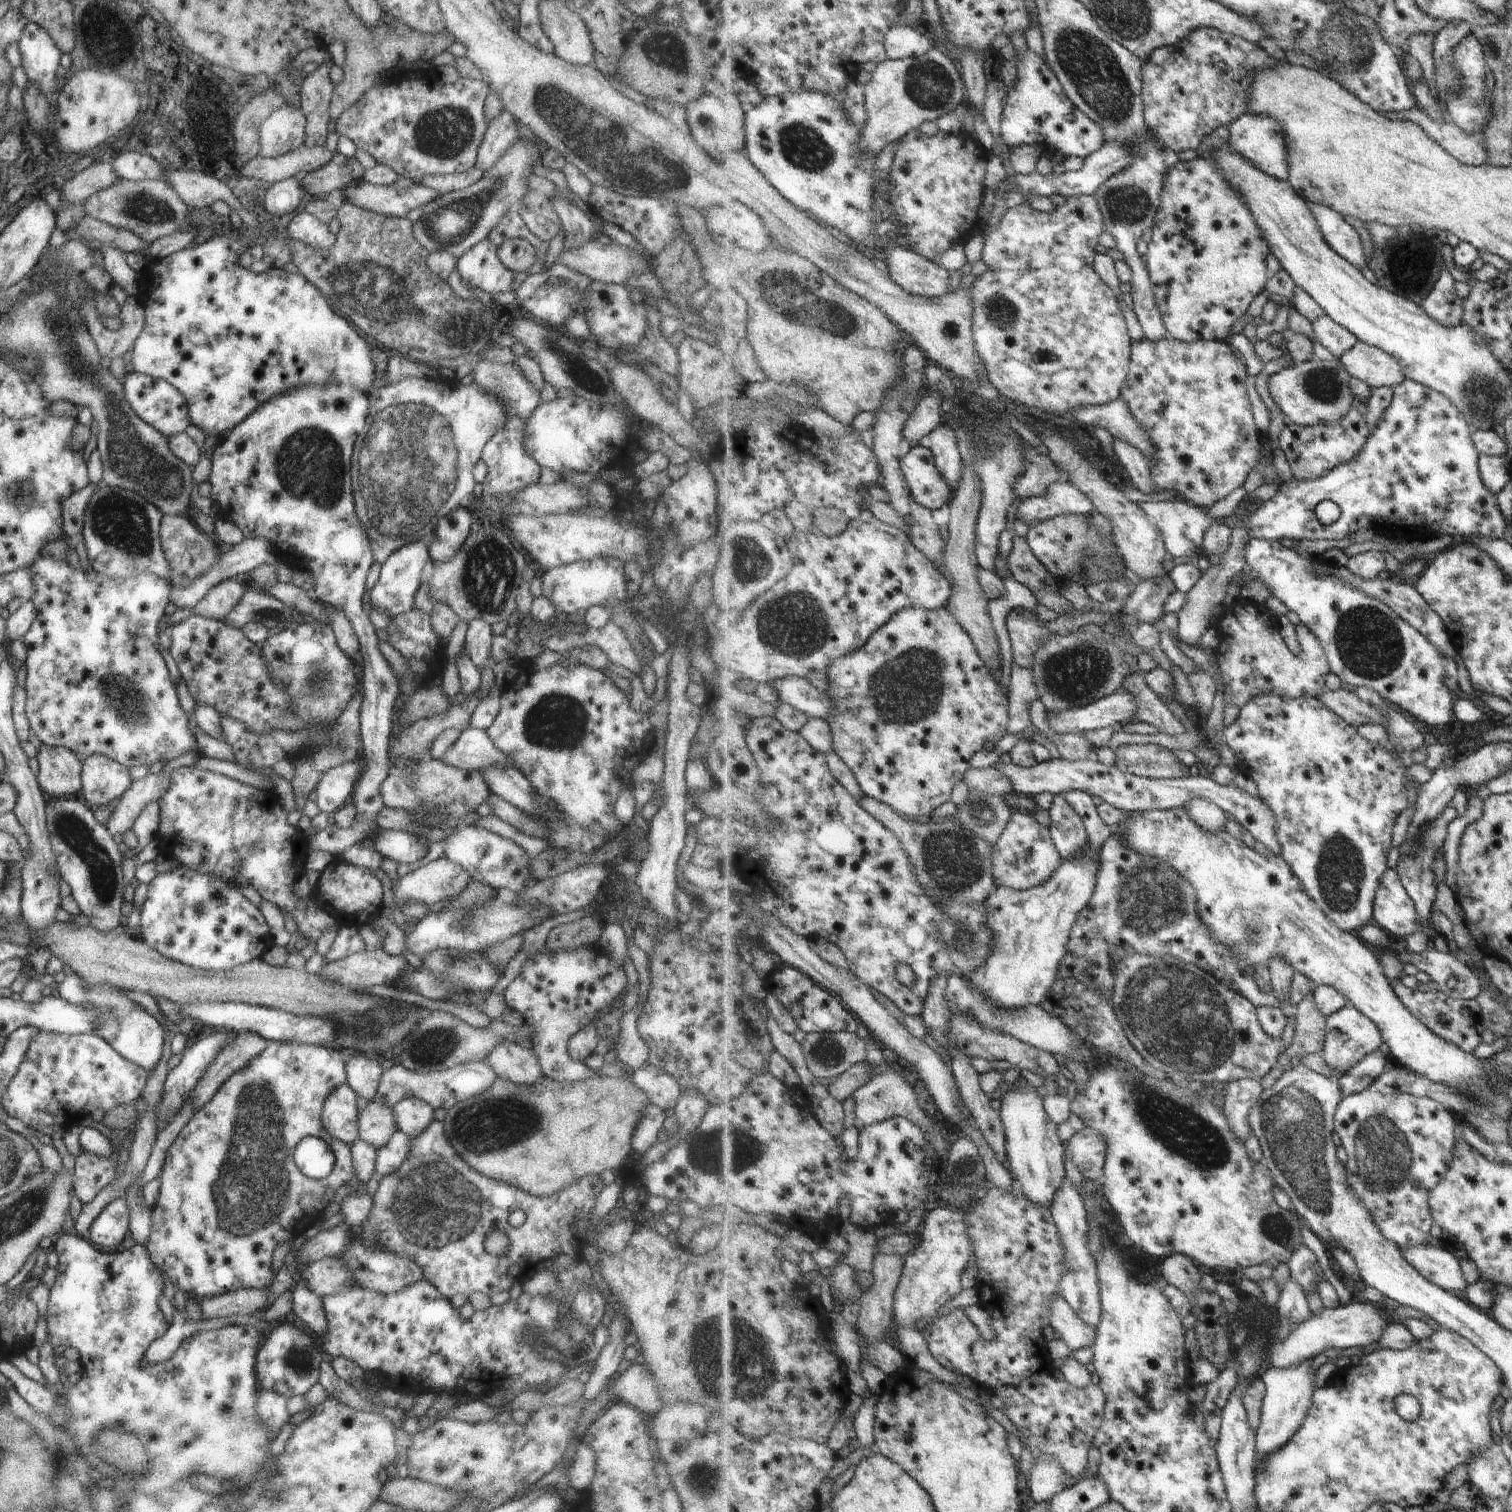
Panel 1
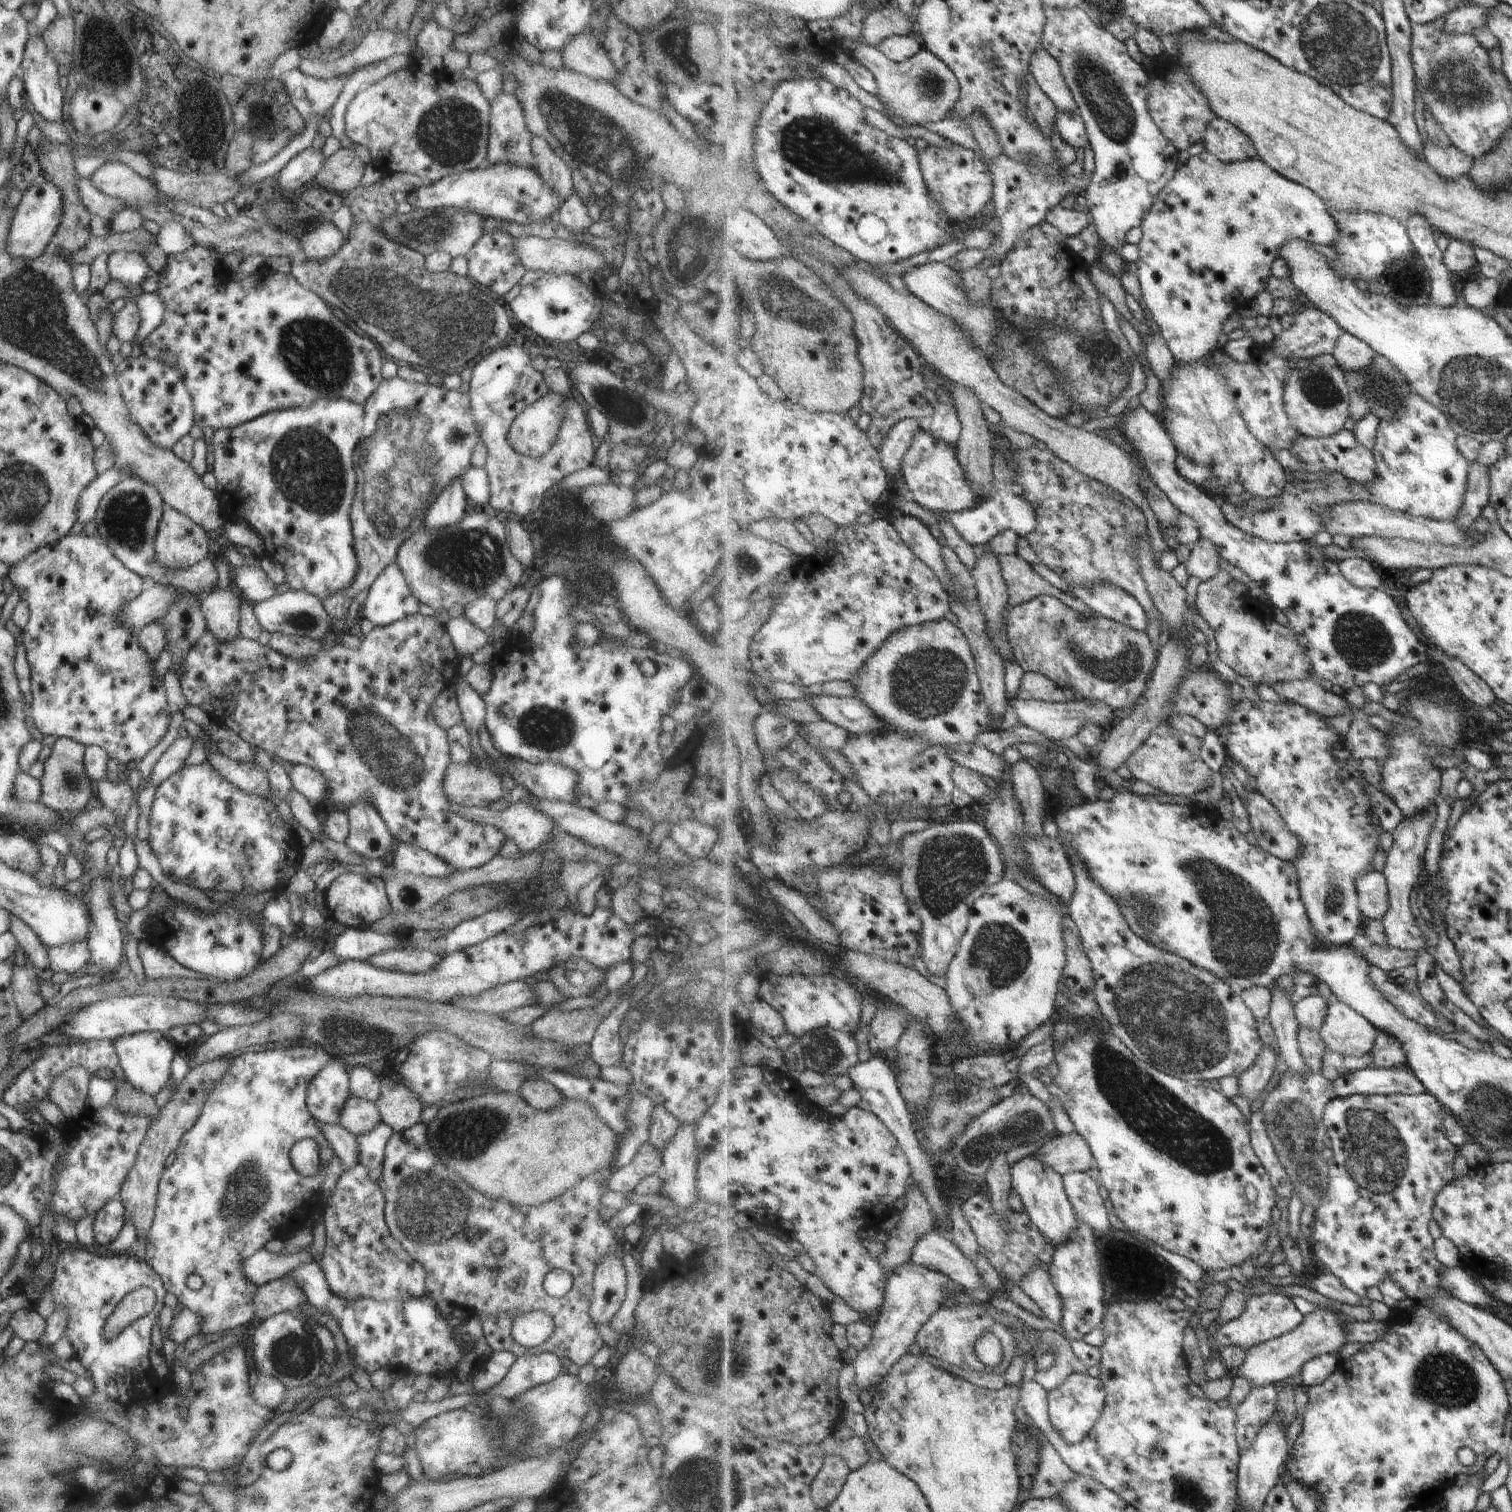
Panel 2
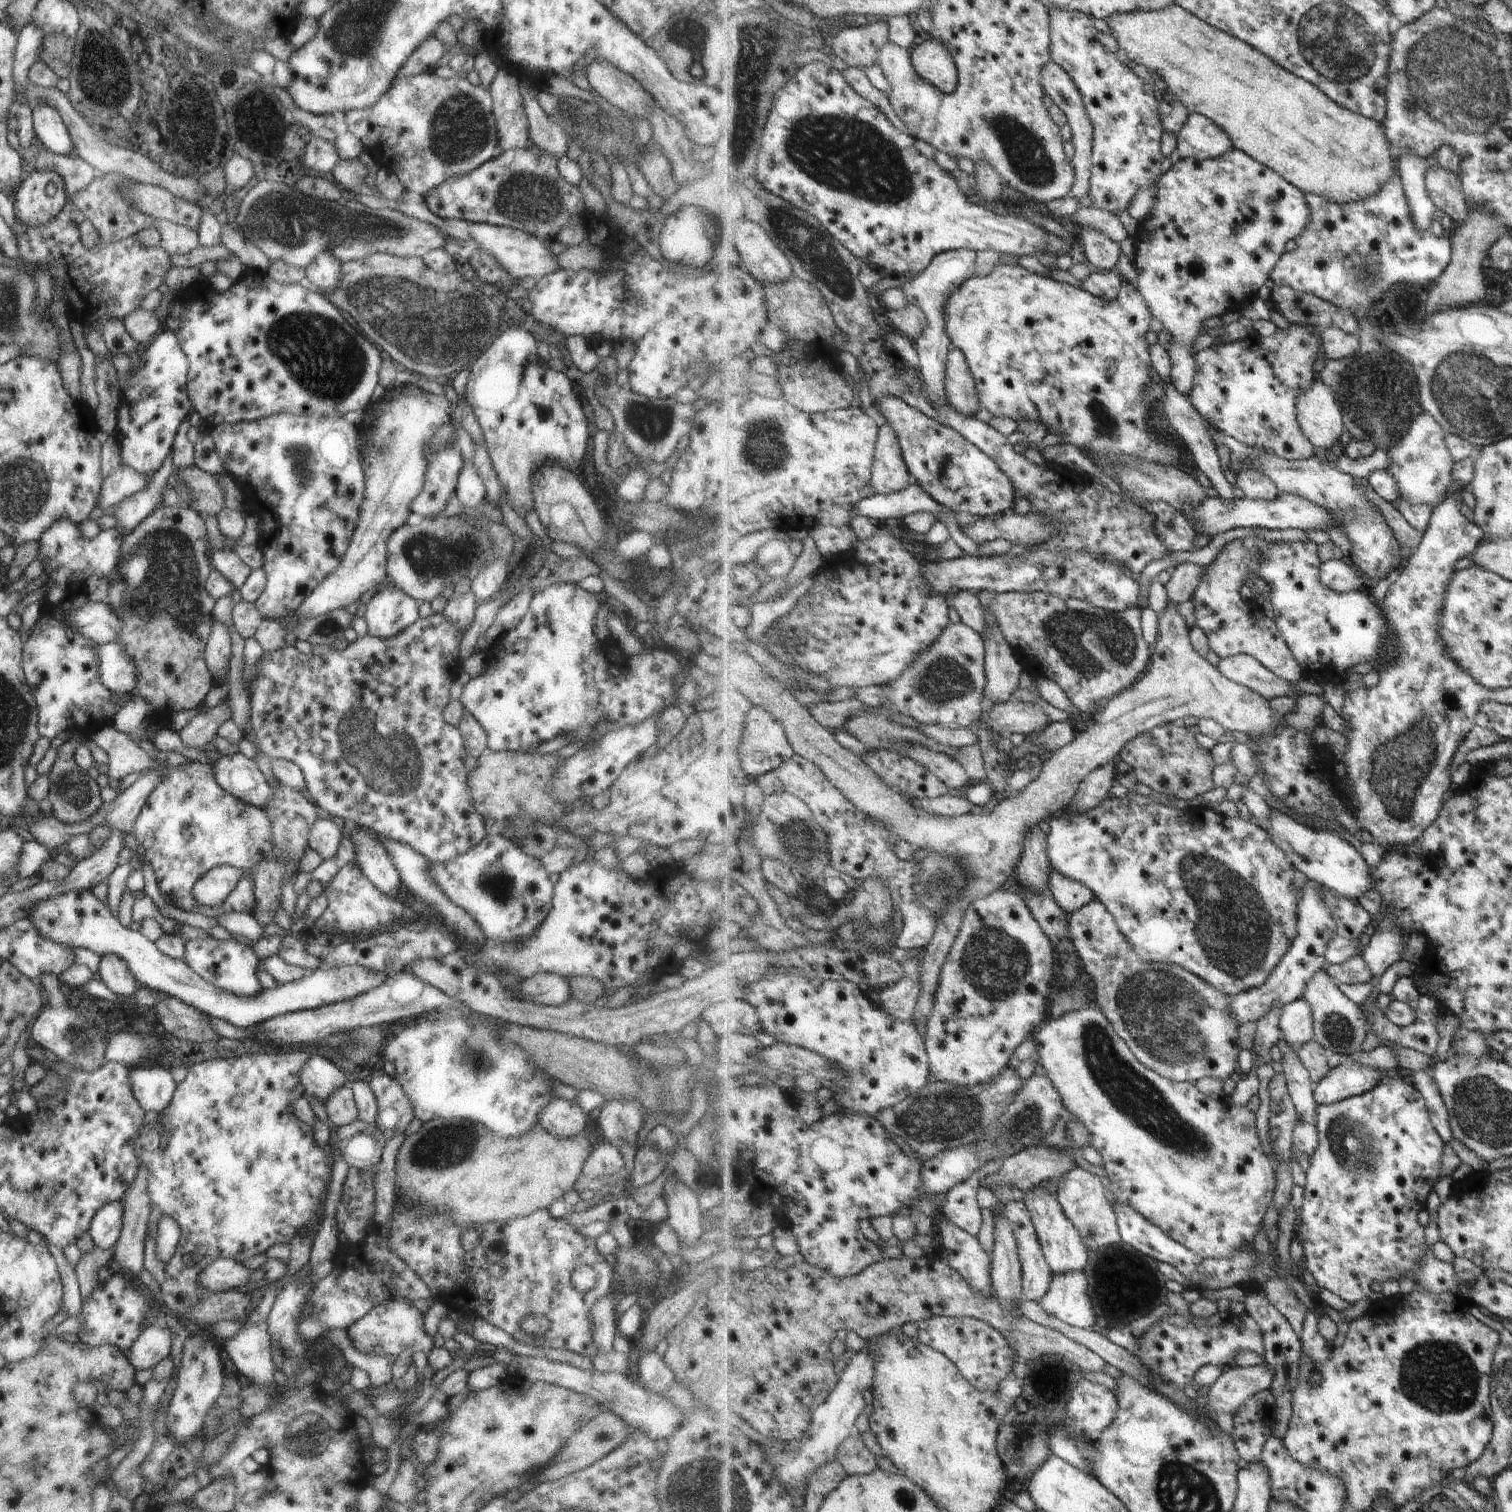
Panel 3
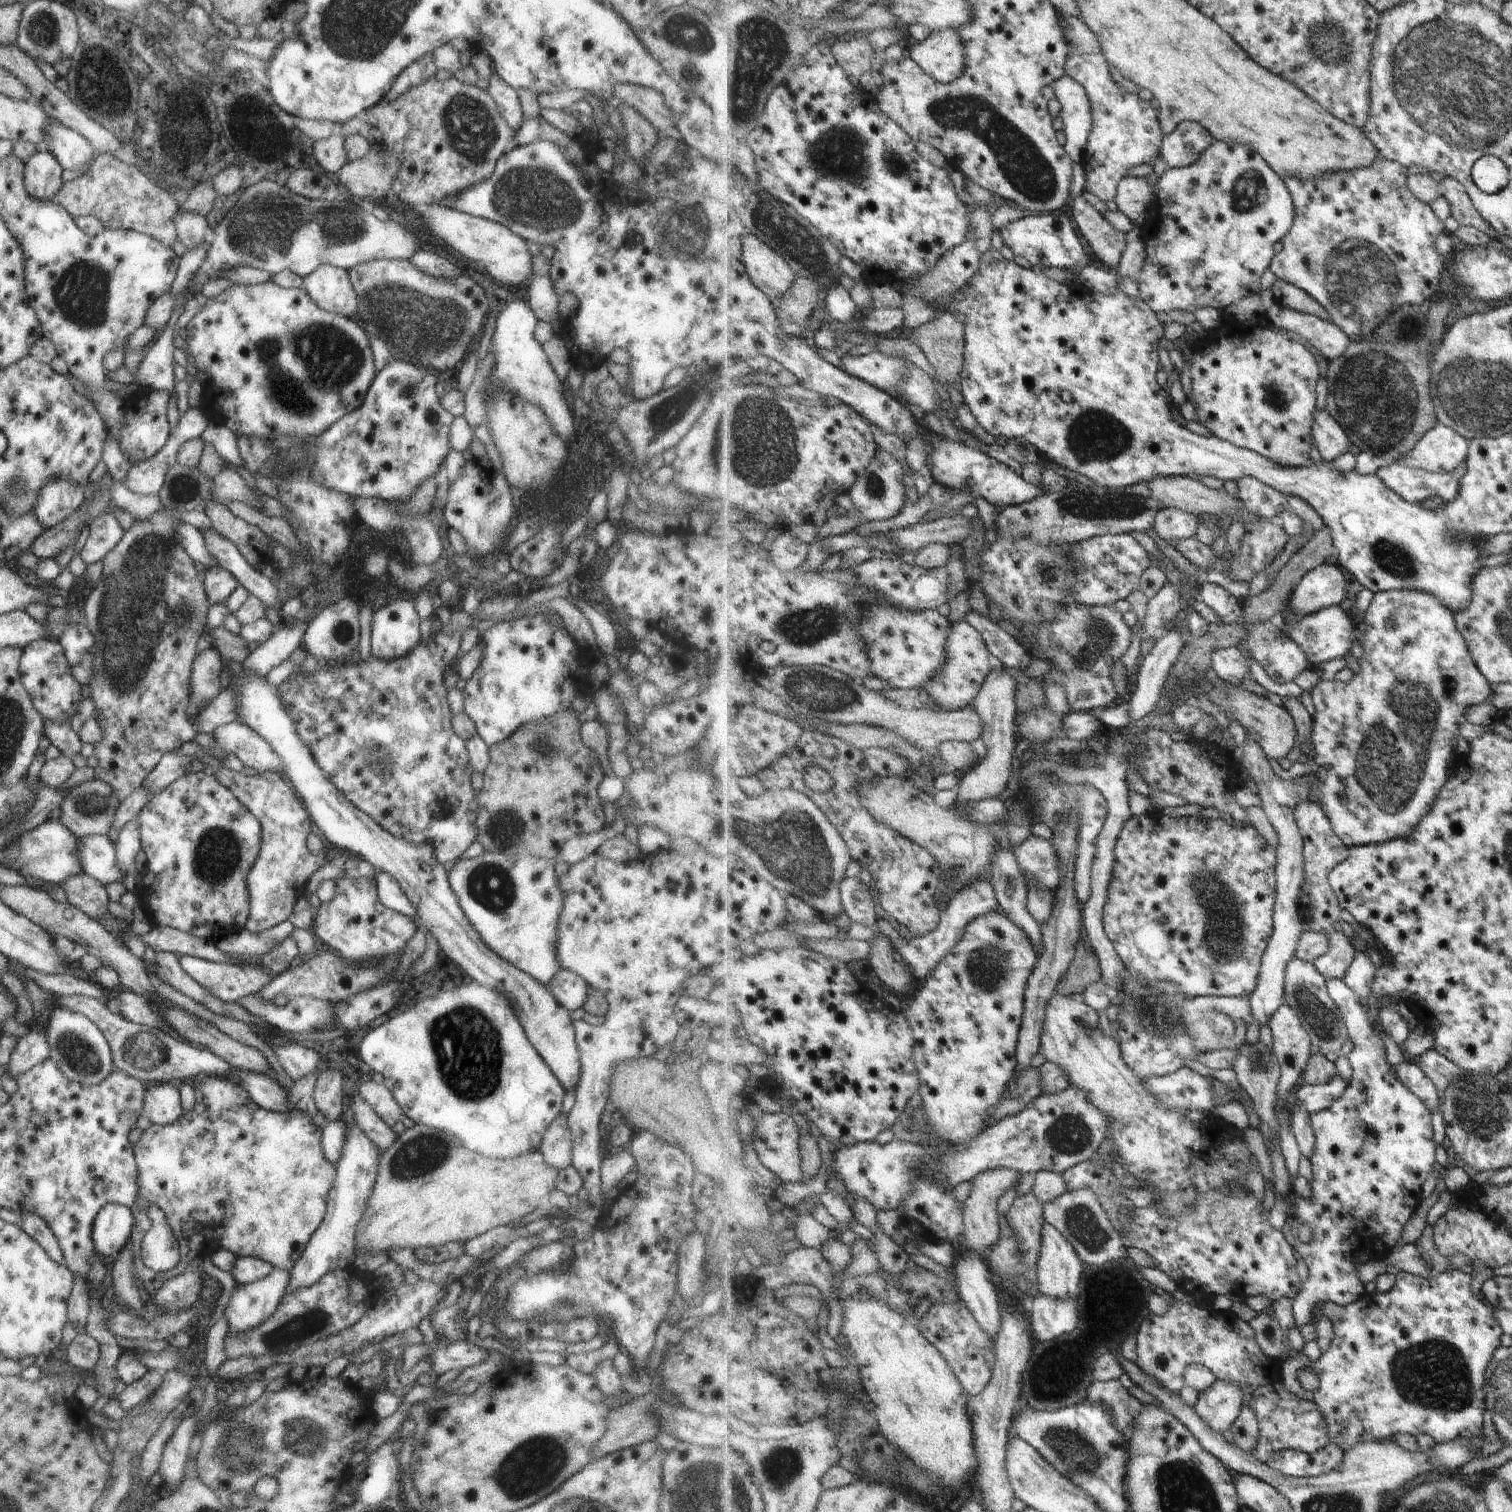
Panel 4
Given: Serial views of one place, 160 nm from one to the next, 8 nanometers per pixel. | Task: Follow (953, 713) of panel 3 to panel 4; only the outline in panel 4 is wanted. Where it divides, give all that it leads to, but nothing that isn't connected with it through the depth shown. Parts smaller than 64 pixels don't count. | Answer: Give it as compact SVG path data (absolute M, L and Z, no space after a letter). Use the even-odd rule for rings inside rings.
M965 620L952 623L946 652L946 666L942 666L941 673L934 674L920 688L929 693L929 696L937 704L932 710L938 712L940 710L958 711L965 707L971 707L995 663L980 631Z

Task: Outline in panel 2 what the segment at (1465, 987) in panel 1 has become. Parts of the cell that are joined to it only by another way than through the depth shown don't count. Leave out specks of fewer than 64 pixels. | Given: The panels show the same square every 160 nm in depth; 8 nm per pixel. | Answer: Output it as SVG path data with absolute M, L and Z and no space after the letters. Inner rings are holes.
M1360 932L1349 944L1374 966L1394 975L1405 966L1416 966L1421 951L1403 950L1391 945L1375 945Z

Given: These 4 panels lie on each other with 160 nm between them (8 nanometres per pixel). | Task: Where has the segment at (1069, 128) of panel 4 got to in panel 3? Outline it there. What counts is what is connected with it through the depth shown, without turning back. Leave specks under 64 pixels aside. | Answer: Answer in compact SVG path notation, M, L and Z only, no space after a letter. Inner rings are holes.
M1051 60L1041 69L1043 81L1043 90L1050 97L1052 102L1064 113L1066 120L1072 130L1071 142L1074 146L1075 154L1073 156L1073 166L1076 170L1076 184L1072 188L1071 196L1083 198L1089 194L1089 176L1092 175L1092 154L1093 154L1093 139L1094 126L1091 122L1089 113L1086 109L1086 104L1083 102L1083 95L1079 92L1073 79L1069 73L1055 61Z

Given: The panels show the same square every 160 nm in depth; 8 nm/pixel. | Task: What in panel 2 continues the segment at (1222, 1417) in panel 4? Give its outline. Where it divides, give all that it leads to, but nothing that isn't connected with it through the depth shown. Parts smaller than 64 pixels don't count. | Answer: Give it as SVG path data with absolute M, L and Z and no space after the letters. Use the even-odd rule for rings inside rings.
M1321 1306L1320 1309L1305 1314L1304 1321L1295 1330L1249 1349L1245 1362L1231 1374L1233 1377L1244 1377L1251 1383L1252 1388L1264 1387L1282 1378L1301 1375L1310 1360L1323 1355L1337 1356L1339 1350L1348 1343L1346 1324L1347 1319L1339 1313L1333 1313Z

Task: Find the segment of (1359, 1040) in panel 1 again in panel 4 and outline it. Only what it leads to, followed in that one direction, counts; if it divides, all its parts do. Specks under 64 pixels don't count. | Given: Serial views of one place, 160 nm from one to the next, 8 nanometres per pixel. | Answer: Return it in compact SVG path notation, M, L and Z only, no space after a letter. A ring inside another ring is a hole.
M1296 956L1288 964L1286 970L1284 1002L1298 1012L1301 1022L1310 1034L1315 1049L1323 1054L1329 1054L1329 1052L1340 1054L1348 1051L1351 1038L1346 1020L1329 994L1326 980L1313 963L1301 960Z

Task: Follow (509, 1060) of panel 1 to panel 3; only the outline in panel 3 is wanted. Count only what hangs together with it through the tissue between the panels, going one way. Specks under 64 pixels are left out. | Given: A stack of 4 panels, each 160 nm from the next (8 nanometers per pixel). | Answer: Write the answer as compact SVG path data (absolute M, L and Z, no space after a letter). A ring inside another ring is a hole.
M551 1097L538 1111L538 1125L556 1137L570 1137L581 1133L587 1116L571 1101Z

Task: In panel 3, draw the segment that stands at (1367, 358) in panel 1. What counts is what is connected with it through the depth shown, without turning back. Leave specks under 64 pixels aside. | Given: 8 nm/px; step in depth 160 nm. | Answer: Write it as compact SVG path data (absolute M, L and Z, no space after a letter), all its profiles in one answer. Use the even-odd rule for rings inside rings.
M1337 327L1319 328L1322 334L1324 354L1336 361L1353 356L1360 349L1360 336Z

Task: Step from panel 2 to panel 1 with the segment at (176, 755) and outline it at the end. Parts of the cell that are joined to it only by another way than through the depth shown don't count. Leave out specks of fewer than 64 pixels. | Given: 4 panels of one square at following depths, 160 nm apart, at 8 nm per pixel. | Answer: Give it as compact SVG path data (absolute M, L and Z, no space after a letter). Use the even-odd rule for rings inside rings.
M147 773L146 776L132 783L123 791L118 798L117 804L108 816L105 828L110 835L122 835L125 830L131 829L139 812L146 804L155 802L162 794L165 794L169 786L170 774Z

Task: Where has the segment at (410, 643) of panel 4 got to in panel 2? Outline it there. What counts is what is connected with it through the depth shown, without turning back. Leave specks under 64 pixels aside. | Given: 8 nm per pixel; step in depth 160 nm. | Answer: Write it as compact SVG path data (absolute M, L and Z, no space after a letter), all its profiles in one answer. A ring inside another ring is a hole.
M395 560L383 567L360 601L359 617L379 626L417 613L419 606Z

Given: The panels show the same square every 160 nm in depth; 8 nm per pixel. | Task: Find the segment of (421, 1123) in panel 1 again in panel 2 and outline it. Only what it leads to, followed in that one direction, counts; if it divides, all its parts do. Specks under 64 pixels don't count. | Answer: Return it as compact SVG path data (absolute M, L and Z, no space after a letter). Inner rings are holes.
M388 1076L380 1082L380 1093L374 1102L384 1122L393 1133L400 1133L418 1123L419 1114L423 1109L417 1095L407 1087L389 1081Z

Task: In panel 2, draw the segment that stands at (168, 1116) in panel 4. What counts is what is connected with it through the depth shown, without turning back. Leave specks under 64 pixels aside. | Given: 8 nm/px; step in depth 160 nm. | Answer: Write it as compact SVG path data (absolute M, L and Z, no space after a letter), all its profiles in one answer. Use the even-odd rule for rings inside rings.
M143 1031L115 1037L112 1043L125 1080L133 1088L153 1097L170 1076L170 1062L176 1046L165 1033Z

